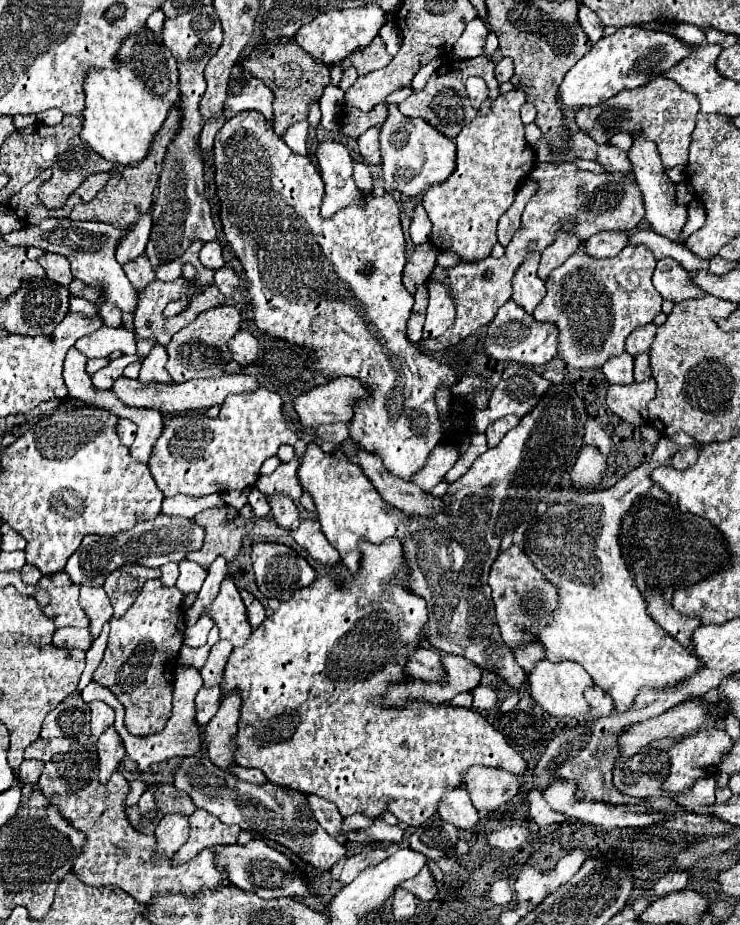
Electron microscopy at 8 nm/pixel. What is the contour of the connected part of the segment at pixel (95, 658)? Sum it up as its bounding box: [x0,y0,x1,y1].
[78,623,110,691]

